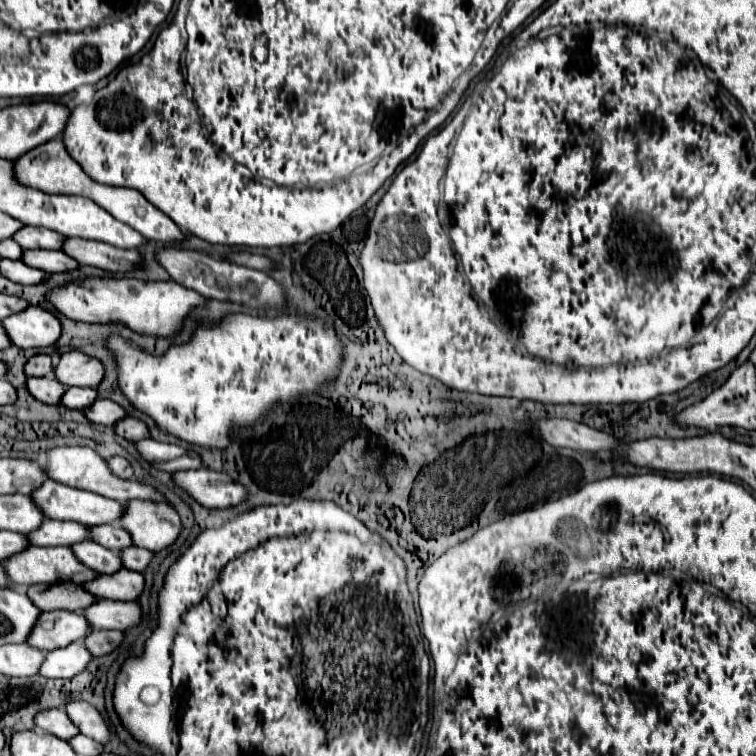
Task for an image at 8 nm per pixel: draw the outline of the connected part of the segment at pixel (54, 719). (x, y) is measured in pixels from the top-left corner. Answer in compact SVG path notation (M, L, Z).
M46 708L46 710L36 712L34 726L34 732L40 736L52 734L62 740L70 740L72 736L78 734L78 728L72 724L72 720L66 716L62 708Z

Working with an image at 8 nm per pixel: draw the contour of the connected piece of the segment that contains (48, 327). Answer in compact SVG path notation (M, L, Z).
M28 306L24 312L4 318L2 324L8 338L18 348L52 346L60 338L58 318L40 306Z

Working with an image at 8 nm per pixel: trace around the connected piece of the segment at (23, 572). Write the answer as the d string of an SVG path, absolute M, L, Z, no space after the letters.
M28 546L24 552L18 552L16 556L6 558L4 562L4 572L8 576L8 580L12 584L18 586L32 586L32 584L56 584L56 582L74 582L74 584L82 584L88 582L92 578L96 578L98 574L90 568L86 568L84 564L80 564L76 560L76 556L72 554L70 548L62 546L62 548L40 548L40 546Z

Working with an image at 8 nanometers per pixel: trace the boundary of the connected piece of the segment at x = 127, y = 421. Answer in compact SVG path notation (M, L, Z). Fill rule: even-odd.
M124 418L124 420L118 420L114 426L114 432L124 438L124 440L132 440L132 442L138 442L142 438L148 438L148 428L144 422L136 420L136 418Z

